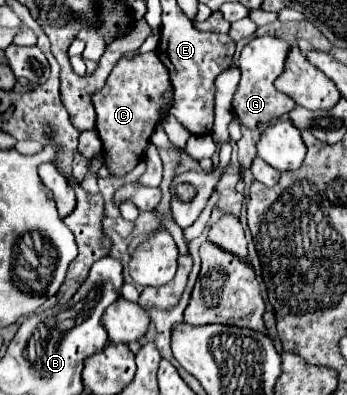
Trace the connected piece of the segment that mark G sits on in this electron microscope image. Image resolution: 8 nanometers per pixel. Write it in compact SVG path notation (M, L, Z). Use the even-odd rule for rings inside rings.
M254 37L242 49L242 55L240 55L242 79L240 79L234 99L232 99L232 111L246 129L256 129L258 125L268 125L268 123L280 119L282 115L288 115L296 107L296 103L288 95L280 93L274 87L276 77L284 71L288 51L290 51L290 45L276 37Z

